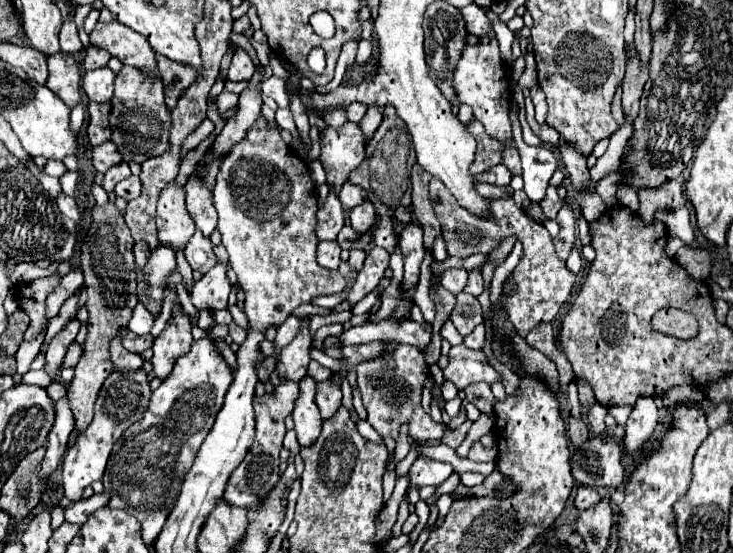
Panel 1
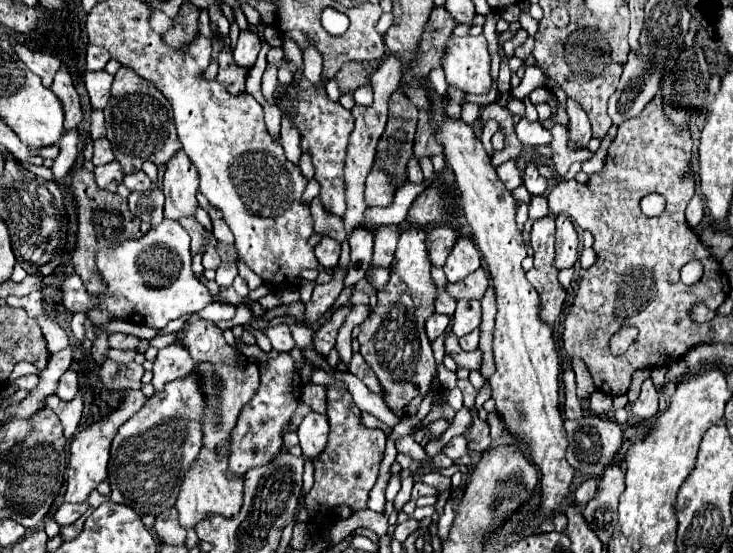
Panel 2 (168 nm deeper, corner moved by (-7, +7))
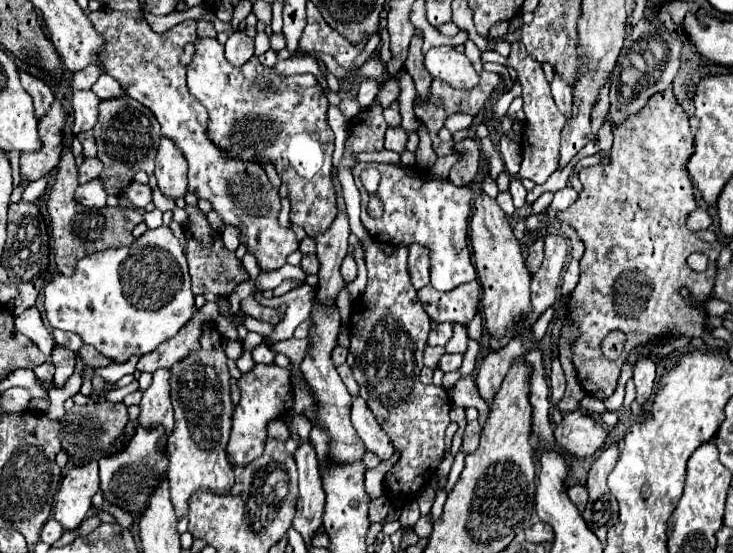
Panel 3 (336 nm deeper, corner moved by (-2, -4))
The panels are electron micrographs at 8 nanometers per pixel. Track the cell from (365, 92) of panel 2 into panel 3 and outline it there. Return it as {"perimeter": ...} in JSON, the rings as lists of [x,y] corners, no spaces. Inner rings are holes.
{"perimeter":[[[364,79],[364,81],[360,83],[360,87],[358,87],[358,95],[356,95],[358,103],[360,103],[362,107],[370,107],[370,105],[374,103],[374,99],[376,99],[378,87],[380,87],[380,83],[378,83],[376,79]]]}

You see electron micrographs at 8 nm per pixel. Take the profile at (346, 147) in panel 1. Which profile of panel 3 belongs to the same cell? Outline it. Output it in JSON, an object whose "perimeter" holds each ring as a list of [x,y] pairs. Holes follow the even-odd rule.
{"perimeter":[[[198,37],[196,53],[192,63],[186,67],[188,71],[188,89],[190,93],[208,109],[208,137],[224,151],[224,155],[232,155],[236,159],[254,161],[260,165],[272,163],[288,187],[290,197],[290,221],[302,227],[310,237],[324,233],[338,209],[334,199],[334,185],[330,177],[332,167],[332,151],[334,151],[334,133],[326,121],[328,99],[316,83],[314,75],[280,75],[272,67],[264,67],[254,55],[244,67],[232,67],[224,57],[224,47],[216,39]]]}

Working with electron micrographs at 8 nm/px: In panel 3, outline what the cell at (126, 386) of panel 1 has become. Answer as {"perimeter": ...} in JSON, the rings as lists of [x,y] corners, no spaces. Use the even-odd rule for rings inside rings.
{"perimeter":[[[90,461],[88,465],[82,467],[72,467],[64,479],[62,485],[56,493],[54,499],[54,519],[66,529],[72,531],[76,529],[86,511],[92,505],[94,493],[100,491],[100,479],[98,479],[98,463]]]}

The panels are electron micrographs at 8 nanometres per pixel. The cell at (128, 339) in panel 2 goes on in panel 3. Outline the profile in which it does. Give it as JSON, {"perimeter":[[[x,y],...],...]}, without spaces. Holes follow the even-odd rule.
{"perimeter":[[[82,345],[78,349],[78,357],[88,367],[106,367],[106,365],[110,365],[110,361],[104,355],[100,355],[94,347],[88,347],[88,345]]]}

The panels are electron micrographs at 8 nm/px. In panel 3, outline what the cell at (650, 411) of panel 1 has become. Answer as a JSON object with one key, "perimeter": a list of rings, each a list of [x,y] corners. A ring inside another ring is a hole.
{"perimeter":[[[640,357],[634,365],[634,383],[636,383],[636,391],[638,391],[638,397],[636,401],[640,405],[646,403],[646,399],[650,397],[652,393],[652,387],[654,387],[654,379],[656,379],[656,365],[650,357]]]}

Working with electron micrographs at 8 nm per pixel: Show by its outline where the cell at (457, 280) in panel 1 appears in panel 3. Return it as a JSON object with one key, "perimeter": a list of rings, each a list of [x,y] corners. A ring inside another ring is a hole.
{"perimeter":[[[358,163],[352,169],[356,187],[362,195],[362,225],[368,229],[370,237],[378,243],[392,245],[412,245],[420,243],[430,251],[430,283],[438,291],[452,291],[462,283],[476,279],[476,269],[468,251],[468,221],[472,213],[472,187],[456,187],[448,179],[428,179],[428,173],[420,167],[404,169],[402,163],[372,163],[382,179],[378,187],[378,197],[384,203],[384,215],[380,219],[372,219],[366,211],[368,193],[360,183],[360,171],[368,167],[368,163]]]}

